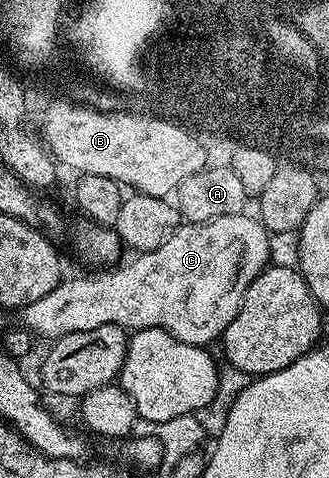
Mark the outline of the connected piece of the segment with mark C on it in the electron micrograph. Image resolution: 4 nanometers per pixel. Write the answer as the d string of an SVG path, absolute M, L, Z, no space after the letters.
M244 213L234 215L233 217L217 217L208 223L189 223L184 222L176 231L169 236L165 241L165 245L157 245L157 249L145 251L134 256L135 260L132 263L123 261L114 269L99 269L95 275L79 275L76 279L64 278L56 287L49 289L49 293L45 293L45 297L37 297L37 301L33 301L29 305L18 308L19 315L18 326L31 332L32 336L39 337L44 335L47 341L54 341L65 337L69 333L77 333L78 331L88 331L89 329L101 329L101 325L117 325L124 329L130 329L132 332L140 331L141 329L161 329L168 331L173 337L177 337L186 343L192 343L198 347L211 345L211 342L218 340L226 327L237 317L239 307L243 304L245 293L249 289L249 285L253 285L253 281L262 271L269 265L267 259L271 255L272 236L269 234L266 227L259 222L258 218L252 217L250 214Z

